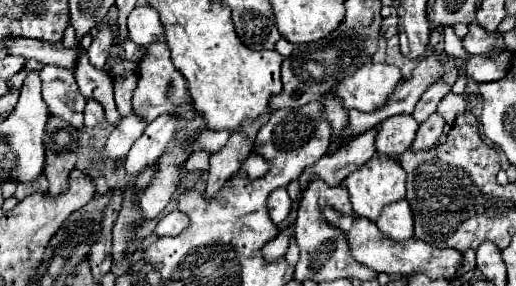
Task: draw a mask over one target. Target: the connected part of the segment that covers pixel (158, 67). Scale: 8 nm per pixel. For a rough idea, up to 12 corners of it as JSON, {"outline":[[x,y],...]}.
{"outline":[[165,41],[145,51],[133,113],[173,115],[177,131],[197,117],[187,81]]}

